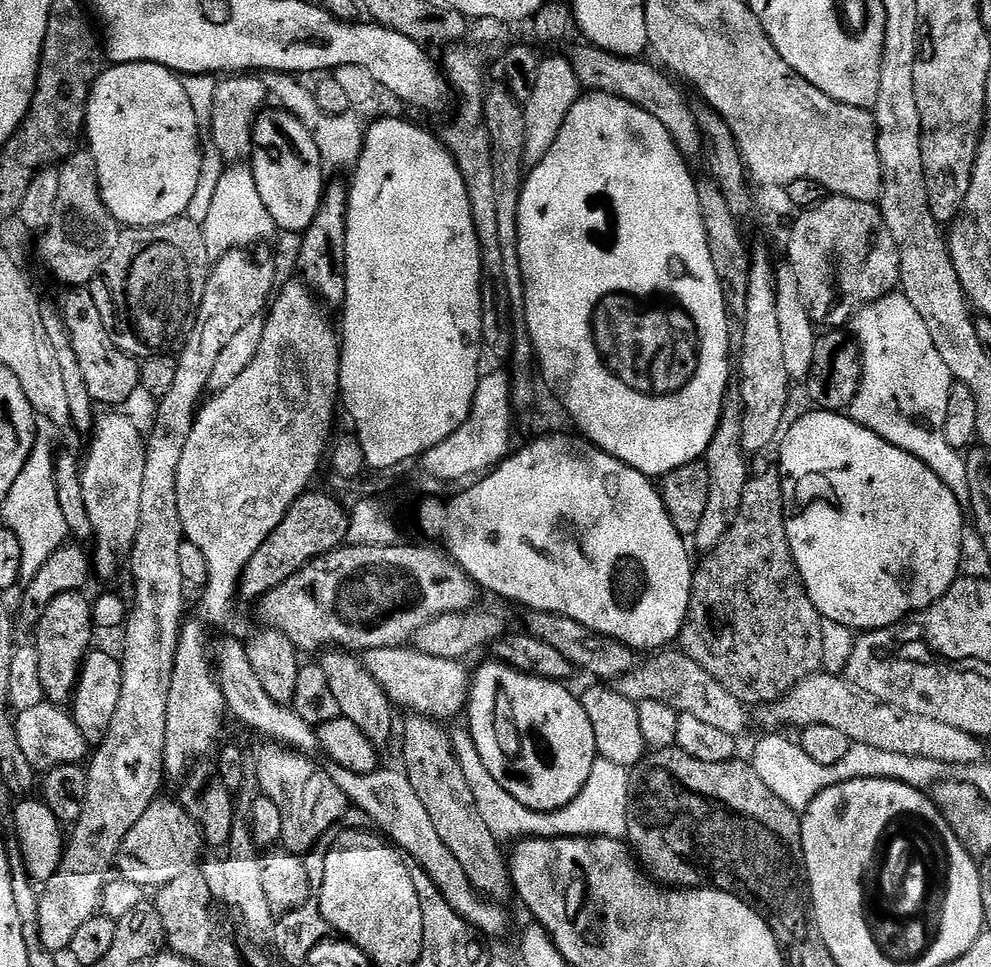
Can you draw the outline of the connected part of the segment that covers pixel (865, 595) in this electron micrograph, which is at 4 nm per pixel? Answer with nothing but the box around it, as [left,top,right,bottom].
[780,410,966,632]

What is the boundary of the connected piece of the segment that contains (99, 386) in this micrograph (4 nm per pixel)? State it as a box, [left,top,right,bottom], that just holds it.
[62,290,140,404]

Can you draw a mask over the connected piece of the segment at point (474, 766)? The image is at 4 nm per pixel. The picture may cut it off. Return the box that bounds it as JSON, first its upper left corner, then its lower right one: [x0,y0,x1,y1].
[451,727,630,842]

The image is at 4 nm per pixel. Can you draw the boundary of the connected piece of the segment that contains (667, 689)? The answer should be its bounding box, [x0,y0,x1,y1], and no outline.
[618,650,749,738]

